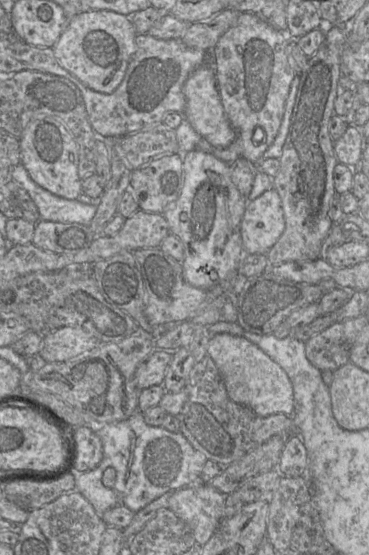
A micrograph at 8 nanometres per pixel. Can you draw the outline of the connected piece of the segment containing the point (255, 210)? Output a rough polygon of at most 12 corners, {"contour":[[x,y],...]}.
{"contour":[[272,187],[246,205],[247,254],[265,254],[285,229]]}

